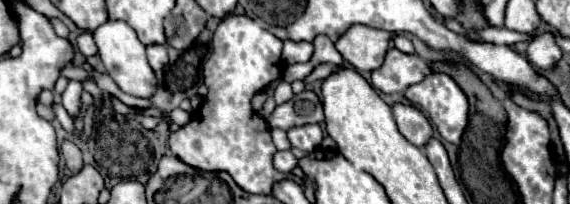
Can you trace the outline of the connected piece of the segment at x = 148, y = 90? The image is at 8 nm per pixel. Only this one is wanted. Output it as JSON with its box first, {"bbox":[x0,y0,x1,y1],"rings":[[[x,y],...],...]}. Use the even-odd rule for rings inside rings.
{"bbox":[93,20,157,100],"rings":[[[109,20],[93,32],[93,38],[99,46],[99,56],[107,68],[107,74],[115,80],[115,84],[125,94],[131,94],[137,98],[147,98],[147,100],[153,98],[153,94],[157,92],[157,78],[147,62],[145,46],[139,42],[133,28],[129,28],[129,24],[125,24],[121,20]]]}

